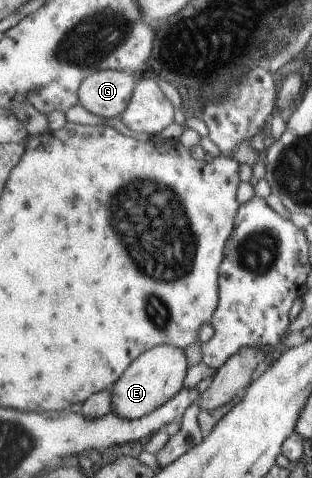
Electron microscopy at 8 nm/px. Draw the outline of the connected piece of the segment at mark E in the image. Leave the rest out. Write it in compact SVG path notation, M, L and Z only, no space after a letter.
M160 344L136 358L126 373L112 388L112 410L129 420L140 419L169 402L186 386L189 364L184 348L174 344Z

